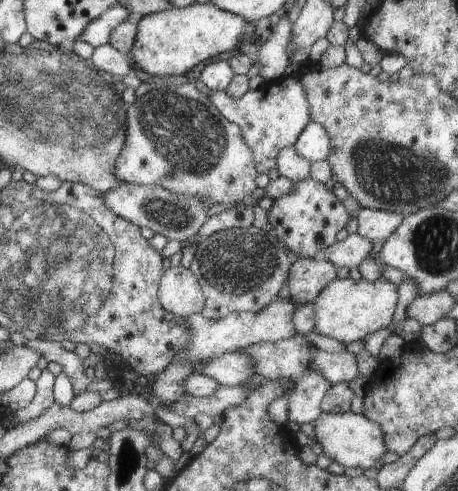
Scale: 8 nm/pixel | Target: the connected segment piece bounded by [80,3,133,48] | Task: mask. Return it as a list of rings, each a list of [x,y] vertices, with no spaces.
[[[120,3],[112,6],[110,10],[106,10],[100,18],[96,18],[88,29],[84,30],[84,34],[80,36],[80,40],[88,42],[92,46],[100,47],[111,42],[112,31],[122,22],[126,22],[130,16],[130,10]]]

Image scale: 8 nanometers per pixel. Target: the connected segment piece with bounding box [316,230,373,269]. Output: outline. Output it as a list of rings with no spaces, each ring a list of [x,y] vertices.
[[[351,230],[345,240],[333,242],[328,248],[320,250],[316,254],[316,258],[321,261],[330,261],[338,268],[348,267],[351,269],[354,266],[358,267],[361,260],[370,254],[372,247],[371,240]]]

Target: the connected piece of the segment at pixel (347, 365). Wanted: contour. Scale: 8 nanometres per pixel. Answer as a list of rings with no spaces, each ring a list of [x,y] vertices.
[[[316,347],[308,370],[322,374],[330,384],[348,383],[359,376],[356,354],[349,351],[330,353]]]

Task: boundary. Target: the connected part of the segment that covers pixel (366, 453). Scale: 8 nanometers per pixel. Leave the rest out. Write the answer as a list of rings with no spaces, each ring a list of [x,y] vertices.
[[[352,411],[346,413],[320,413],[314,421],[314,437],[312,442],[318,442],[322,446],[322,452],[332,462],[344,466],[344,468],[374,468],[378,466],[380,458],[388,452],[386,435],[380,423],[372,422],[362,414]]]

